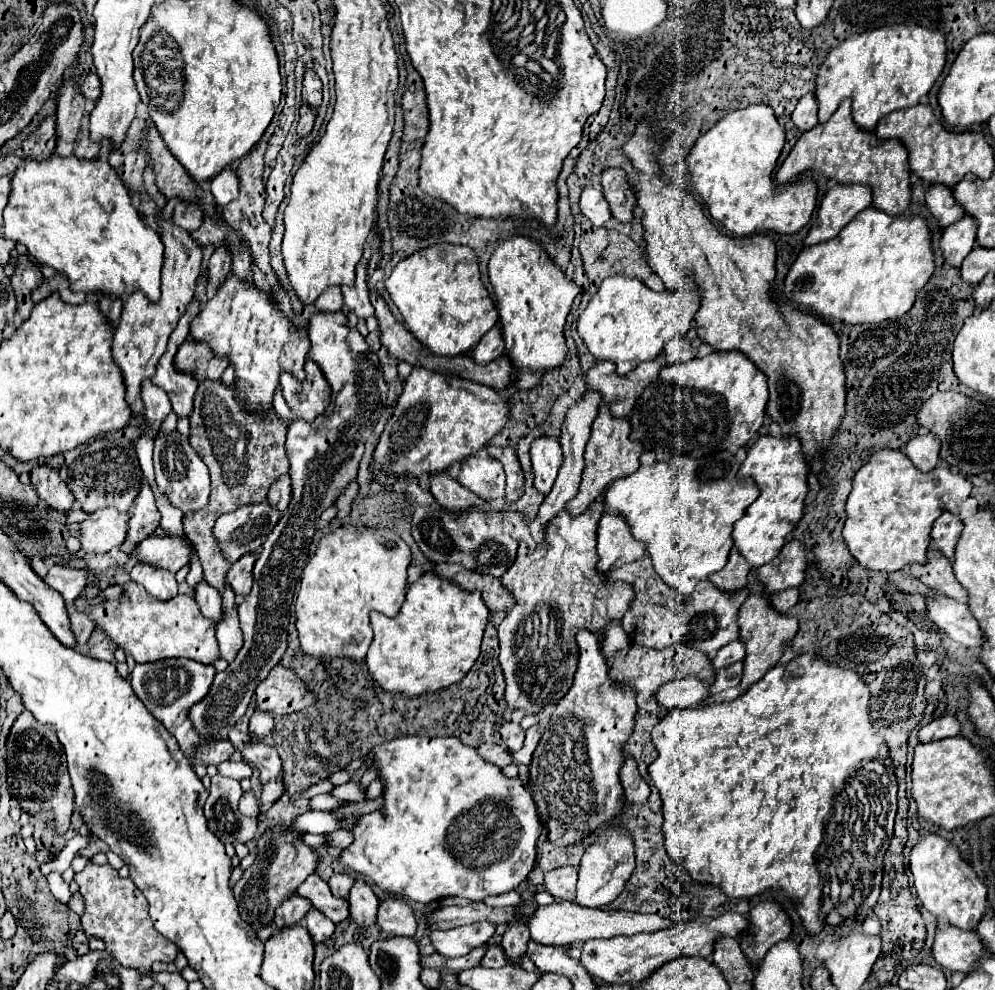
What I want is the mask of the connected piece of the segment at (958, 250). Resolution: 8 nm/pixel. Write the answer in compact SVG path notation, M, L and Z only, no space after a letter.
M965 216L961 222L943 230L939 248L941 248L947 264L953 264L955 268L961 266L963 258L975 246L975 230L977 230L977 224L971 216Z

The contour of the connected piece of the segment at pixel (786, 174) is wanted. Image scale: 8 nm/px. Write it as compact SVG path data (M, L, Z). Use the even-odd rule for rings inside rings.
M843 100L829 122L817 124L809 132L803 132L781 168L775 172L779 184L797 180L803 172L815 170L839 184L867 184L873 192L873 208L887 212L889 216L905 214L911 202L907 150L897 140L879 140L871 132L859 130L851 120L851 100Z

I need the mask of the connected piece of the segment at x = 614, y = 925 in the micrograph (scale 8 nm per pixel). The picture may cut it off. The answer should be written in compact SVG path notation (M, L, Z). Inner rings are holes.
M571 902L539 906L533 916L529 916L529 932L531 940L549 946L573 946L577 942L585 942L591 938L613 938L613 936L631 936L639 932L657 932L663 928L671 928L677 922L669 918L661 918L659 914L639 914L625 910L601 910L601 908L583 908Z

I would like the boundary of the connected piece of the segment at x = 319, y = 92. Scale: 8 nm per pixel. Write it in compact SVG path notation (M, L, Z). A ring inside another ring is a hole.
M313 70L305 72L303 78L303 100L307 100L313 108L319 108L323 102L323 84Z

